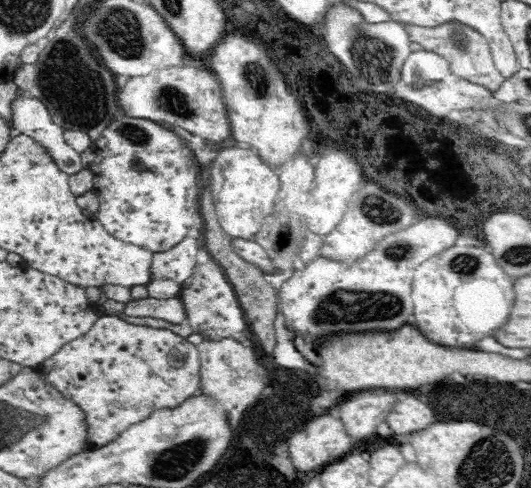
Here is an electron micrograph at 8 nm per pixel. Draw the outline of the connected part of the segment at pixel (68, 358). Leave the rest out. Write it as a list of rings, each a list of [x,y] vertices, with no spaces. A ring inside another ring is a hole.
[[[114,315],[95,318],[86,333],[66,342],[38,368],[45,375],[46,382],[54,385],[64,396],[72,398],[84,410],[90,432],[88,449],[106,445],[106,442],[112,441],[130,425],[142,421],[155,409],[177,406],[200,391],[201,385],[201,361],[197,345],[169,329],[135,325]]]

